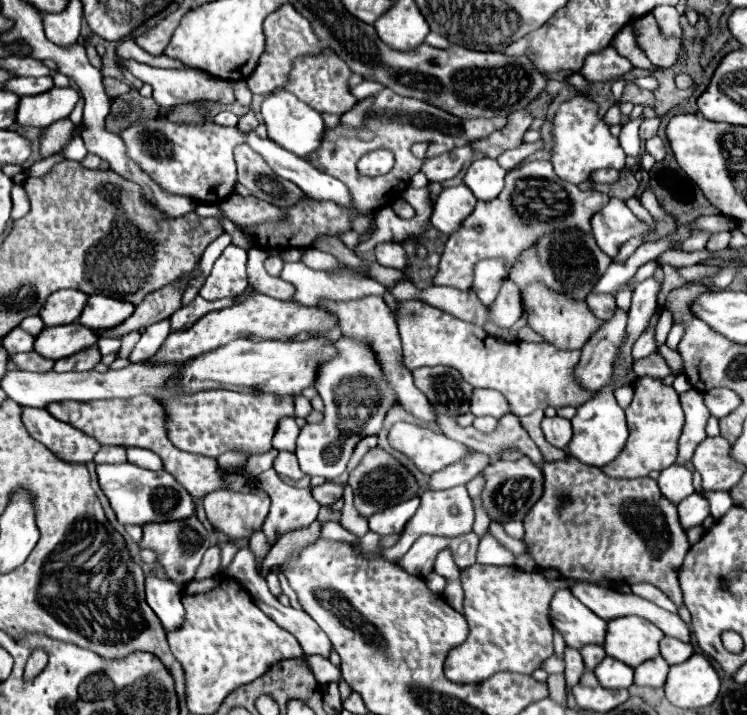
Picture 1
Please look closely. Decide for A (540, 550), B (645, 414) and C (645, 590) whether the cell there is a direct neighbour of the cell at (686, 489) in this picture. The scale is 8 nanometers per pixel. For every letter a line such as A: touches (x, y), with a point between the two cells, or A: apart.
A: touches (664, 495)
B: touches (667, 467)
C: apart

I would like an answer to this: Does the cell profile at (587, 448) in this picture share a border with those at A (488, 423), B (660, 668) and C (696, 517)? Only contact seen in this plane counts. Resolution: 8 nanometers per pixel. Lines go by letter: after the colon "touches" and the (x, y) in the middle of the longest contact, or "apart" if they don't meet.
A: apart
B: apart
C: apart

